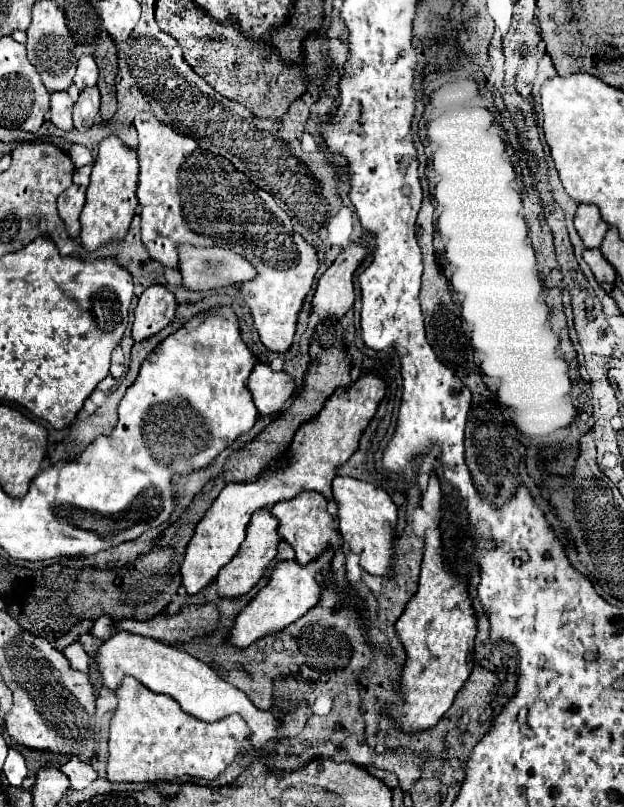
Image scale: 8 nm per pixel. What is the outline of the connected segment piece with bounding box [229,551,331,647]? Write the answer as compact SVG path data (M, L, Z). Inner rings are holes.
M325 551L317 561L301 567L297 561L283 561L277 563L273 569L273 575L269 583L257 593L257 597L239 613L235 619L235 625L231 629L231 643L237 647L249 647L253 641L285 629L289 623L293 623L297 617L305 615L313 605L317 605L317 599L323 591L321 585L317 585L315 575L329 573L329 563L331 563L331 553Z

